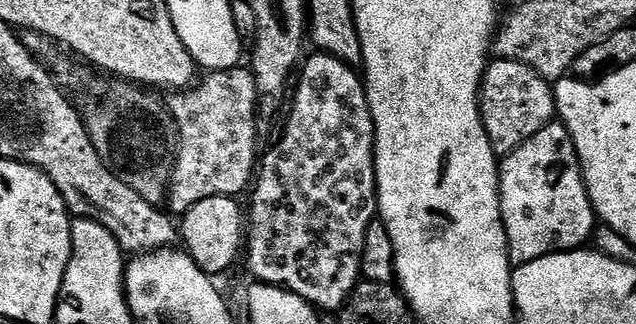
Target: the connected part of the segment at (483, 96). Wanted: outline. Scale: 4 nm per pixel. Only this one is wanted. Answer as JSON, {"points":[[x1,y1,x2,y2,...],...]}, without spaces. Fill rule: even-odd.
{"points":[[491,61,482,74,478,104,482,112,482,127,498,156,511,154,556,118,551,83,523,62]]}

